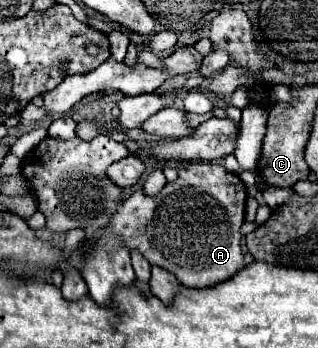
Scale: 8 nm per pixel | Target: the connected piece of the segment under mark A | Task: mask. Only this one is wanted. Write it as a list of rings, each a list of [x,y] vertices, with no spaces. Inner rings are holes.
[[[189,163],[187,167],[179,169],[179,177],[173,183],[167,183],[155,197],[149,197],[143,191],[135,191],[131,197],[123,199],[101,233],[121,237],[129,251],[139,251],[151,265],[173,273],[183,287],[207,289],[231,279],[235,273],[245,269],[239,233],[239,227],[245,221],[245,199],[245,185],[237,175],[225,171],[221,165]]]

